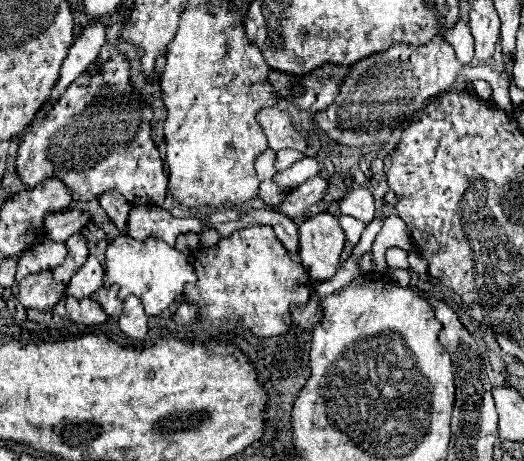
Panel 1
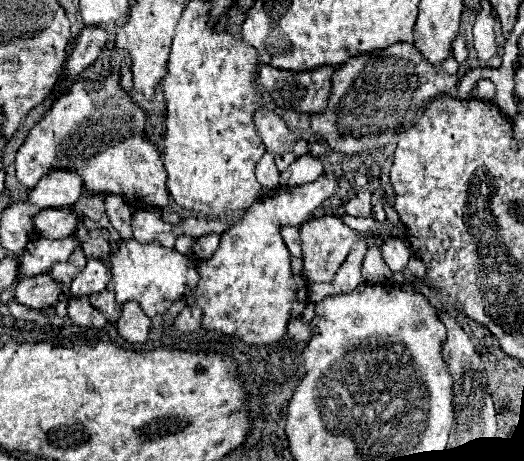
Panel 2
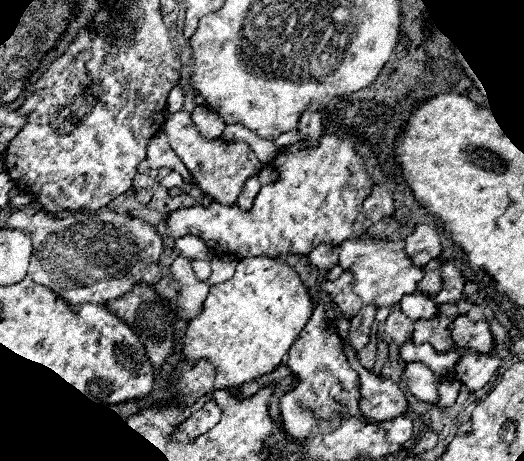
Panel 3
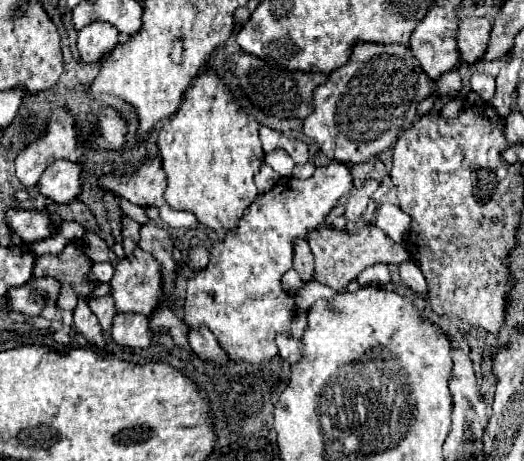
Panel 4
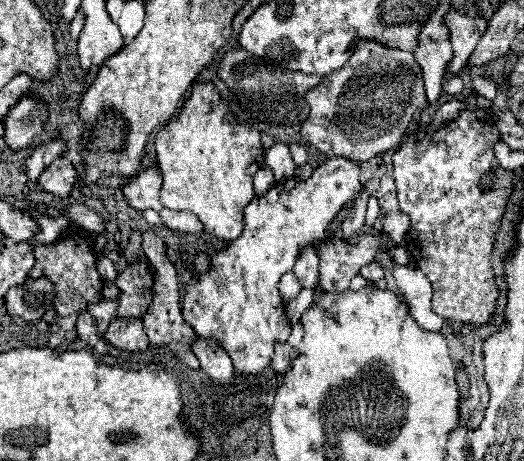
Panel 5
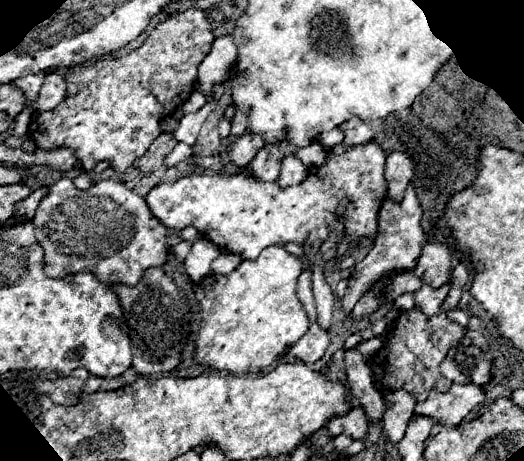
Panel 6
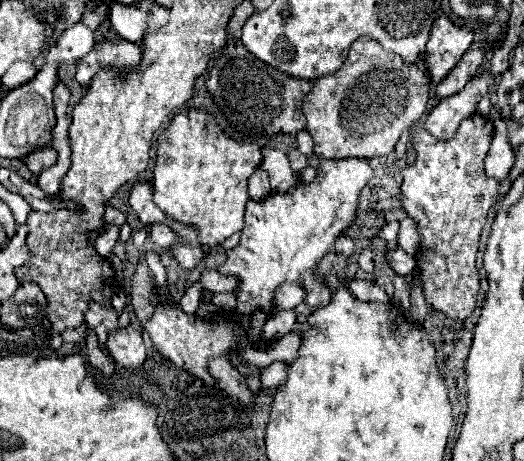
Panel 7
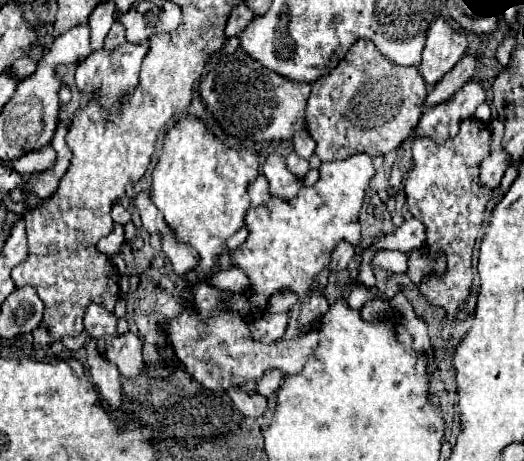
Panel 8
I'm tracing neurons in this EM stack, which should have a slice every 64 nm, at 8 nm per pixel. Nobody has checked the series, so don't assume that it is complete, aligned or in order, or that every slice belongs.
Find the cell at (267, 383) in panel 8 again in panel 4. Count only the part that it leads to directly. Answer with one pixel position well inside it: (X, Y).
(290, 351)

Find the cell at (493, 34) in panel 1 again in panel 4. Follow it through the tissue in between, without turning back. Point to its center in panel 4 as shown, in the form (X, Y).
(472, 35)

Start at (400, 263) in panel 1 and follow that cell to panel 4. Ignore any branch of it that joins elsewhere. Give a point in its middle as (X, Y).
(340, 256)

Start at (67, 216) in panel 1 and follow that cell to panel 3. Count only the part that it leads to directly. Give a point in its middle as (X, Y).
(420, 381)

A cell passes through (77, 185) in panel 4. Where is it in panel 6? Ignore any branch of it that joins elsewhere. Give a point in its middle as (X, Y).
(354, 423)

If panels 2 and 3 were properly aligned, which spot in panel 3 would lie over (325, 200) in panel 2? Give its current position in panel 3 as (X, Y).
(195, 211)

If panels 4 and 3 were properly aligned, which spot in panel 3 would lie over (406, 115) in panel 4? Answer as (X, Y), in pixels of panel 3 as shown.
(78, 221)

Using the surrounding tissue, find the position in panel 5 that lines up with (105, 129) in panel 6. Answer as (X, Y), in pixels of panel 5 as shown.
(440, 174)

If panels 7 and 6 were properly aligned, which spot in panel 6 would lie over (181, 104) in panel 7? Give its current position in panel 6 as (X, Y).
(216, 373)

